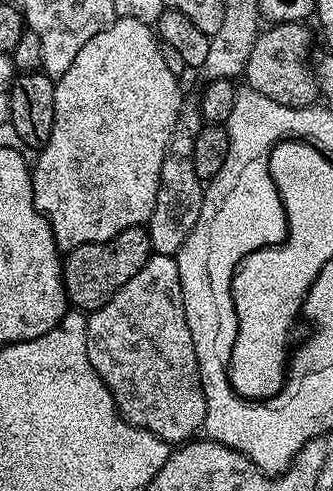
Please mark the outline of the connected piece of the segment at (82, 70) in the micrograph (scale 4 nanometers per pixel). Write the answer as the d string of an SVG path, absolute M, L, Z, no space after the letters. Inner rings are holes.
M117 18L115 22L111 22L106 28L102 28L102 32L98 32L98 36L93 36L92 39L86 40L86 44L82 44L82 49L78 52L78 56L74 56L74 64L70 64L70 68L66 68L66 72L61 78L55 79L54 128L50 132L48 143L39 147L37 154L40 155L37 156L36 162L34 158L31 172L34 204L36 209L44 215L52 229L57 250L67 252L78 248L82 244L109 242L110 239L118 236L126 228L144 226L154 212L154 200L158 196L162 160L166 156L166 148L170 144L170 136L176 127L178 112L182 105L180 82L176 79L175 72L168 67L168 62L164 59L163 53L165 54L165 51L158 41L158 35L153 27L142 24L140 20Z

